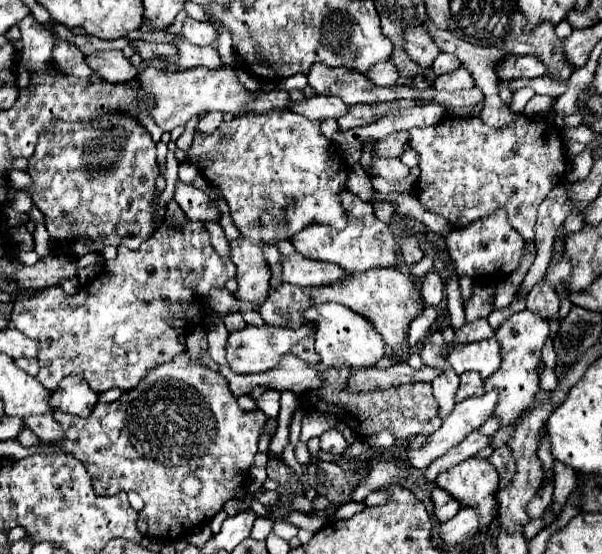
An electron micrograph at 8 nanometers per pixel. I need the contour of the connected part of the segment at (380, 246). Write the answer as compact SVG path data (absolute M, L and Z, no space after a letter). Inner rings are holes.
M342 193L342 205L348 213L348 225L342 231L336 231L328 225L310 225L292 237L292 245L298 253L308 259L334 261L346 269L346 273L364 273L376 267L394 267L398 263L396 251L398 245L394 241L394 233L390 227L376 219L372 211L372 203L358 199L354 193Z

